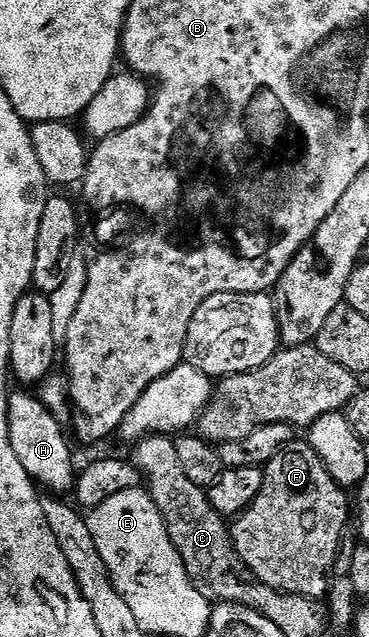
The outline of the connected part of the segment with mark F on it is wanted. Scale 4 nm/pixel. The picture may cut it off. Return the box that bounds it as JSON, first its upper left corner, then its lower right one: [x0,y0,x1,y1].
[230,443,349,599]

